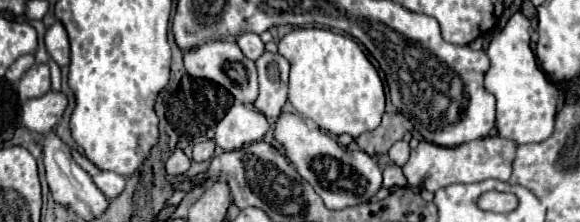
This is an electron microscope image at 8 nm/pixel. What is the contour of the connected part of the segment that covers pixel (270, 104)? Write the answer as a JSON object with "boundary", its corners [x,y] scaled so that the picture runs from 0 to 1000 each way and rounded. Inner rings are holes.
{"boundary":[[[455,239],[441,266],[448,428],[438,455],[438,482],[459,527],[476,536],[486,509],[490,464],[497,455],[497,329],[500,284],[483,239]]]}

